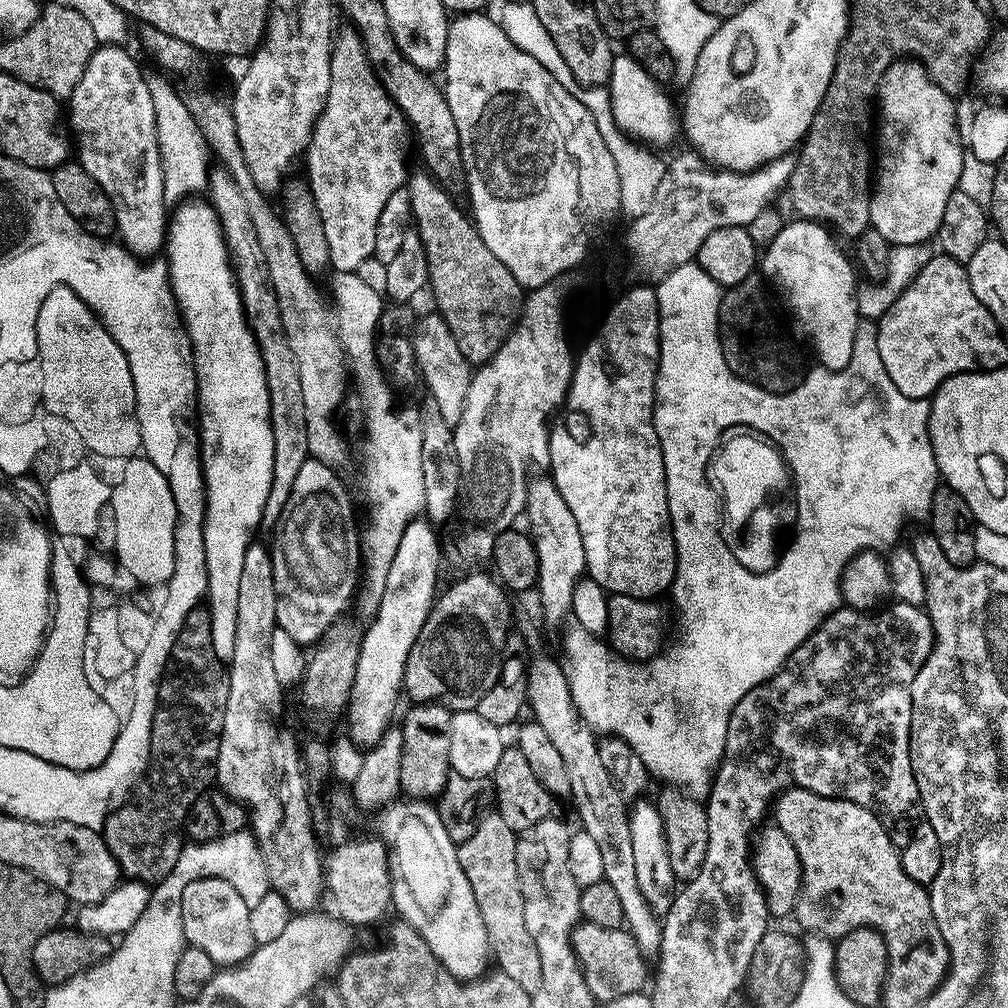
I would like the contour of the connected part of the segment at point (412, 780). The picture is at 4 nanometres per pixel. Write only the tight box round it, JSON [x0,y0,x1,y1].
[399,704,452,801]

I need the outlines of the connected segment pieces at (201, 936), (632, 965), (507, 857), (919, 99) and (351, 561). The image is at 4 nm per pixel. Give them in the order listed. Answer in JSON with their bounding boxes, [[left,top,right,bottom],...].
[[181,877,257,966],[572,922,650,1002],[457,810,542,993],[870,58,966,245],[270,459,362,646]]

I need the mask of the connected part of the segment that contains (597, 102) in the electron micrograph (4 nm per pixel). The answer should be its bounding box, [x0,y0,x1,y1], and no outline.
[571,83,665,209]

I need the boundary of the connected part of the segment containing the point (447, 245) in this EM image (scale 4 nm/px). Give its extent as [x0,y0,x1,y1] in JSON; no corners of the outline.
[406,171,526,366]

